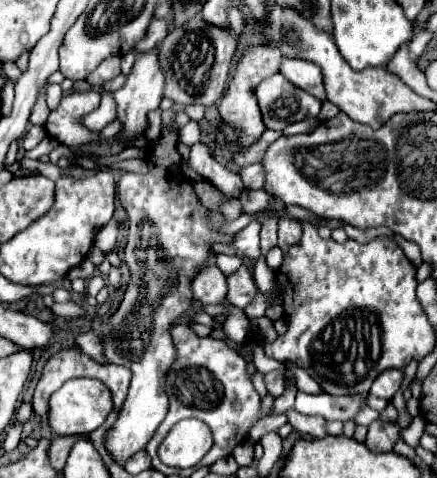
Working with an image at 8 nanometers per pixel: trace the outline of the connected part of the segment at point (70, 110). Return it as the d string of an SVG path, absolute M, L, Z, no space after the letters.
M89 90L89 94L75 92L71 96L61 98L59 106L49 114L45 122L47 134L69 148L95 144L99 136L87 130L79 122L79 118L93 112L99 106L99 102L101 102L101 94L95 90Z

